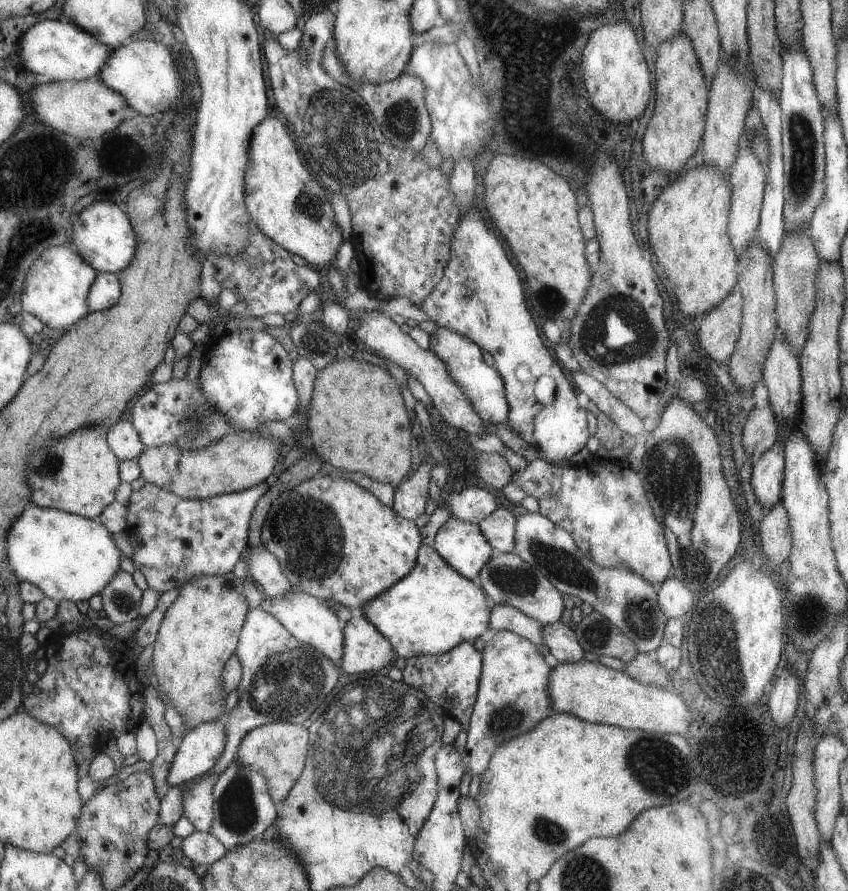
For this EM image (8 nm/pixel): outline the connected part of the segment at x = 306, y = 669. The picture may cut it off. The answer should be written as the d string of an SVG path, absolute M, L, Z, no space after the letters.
M251 608L240 631L239 644L235 656L241 664L241 679L235 689L237 704L223 720L227 741L216 766L203 776L219 774L234 759L240 742L259 726L282 721L307 726L311 721L321 718L329 703L340 691L337 682L343 674L339 665L329 662L324 655L311 646L301 643L289 634L288 628L261 608Z

